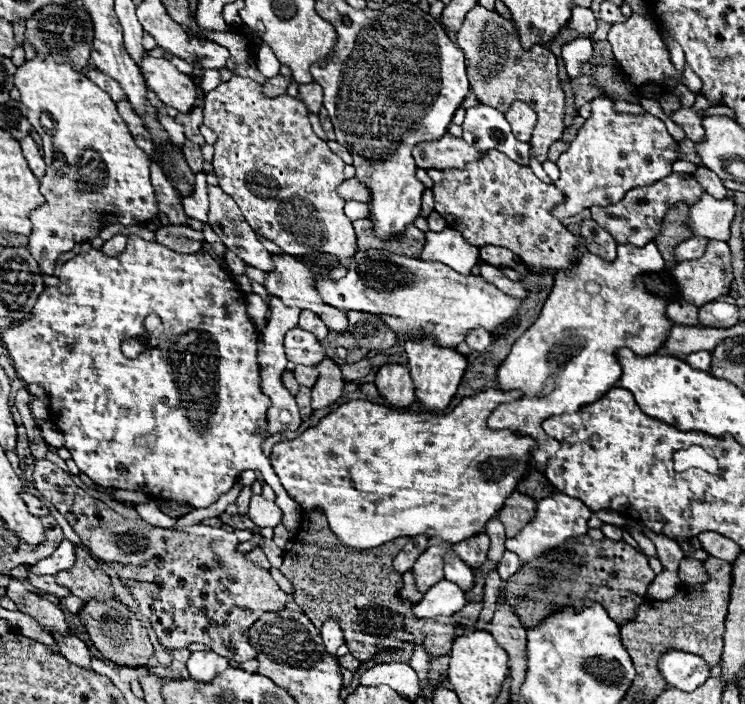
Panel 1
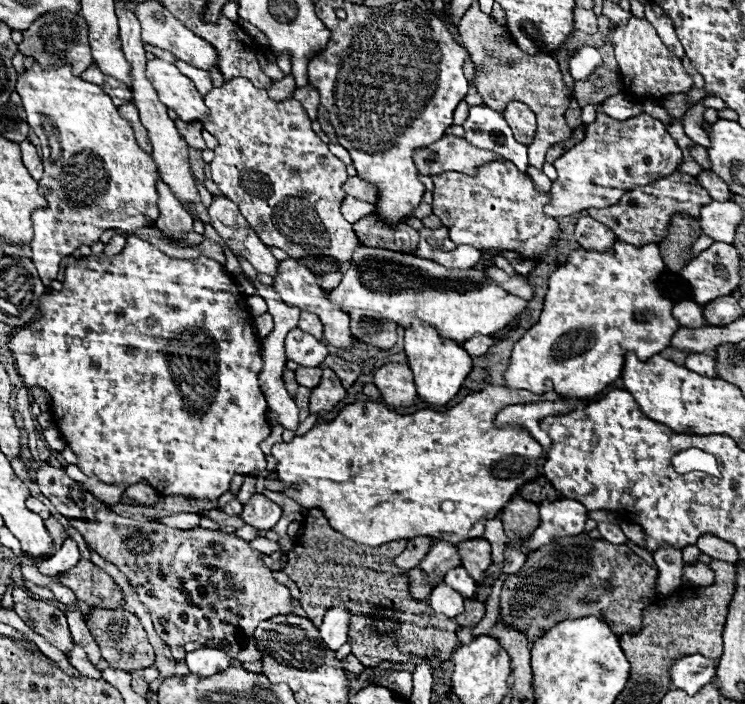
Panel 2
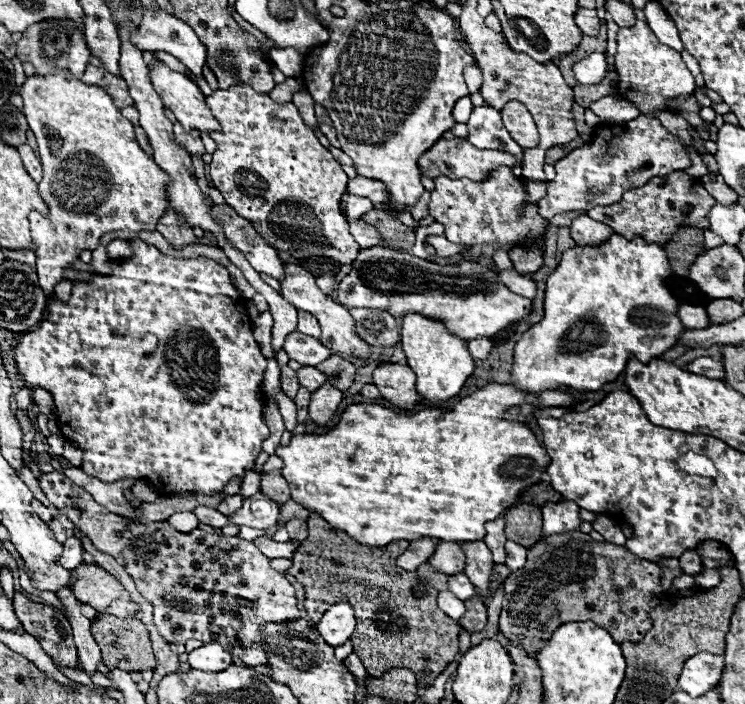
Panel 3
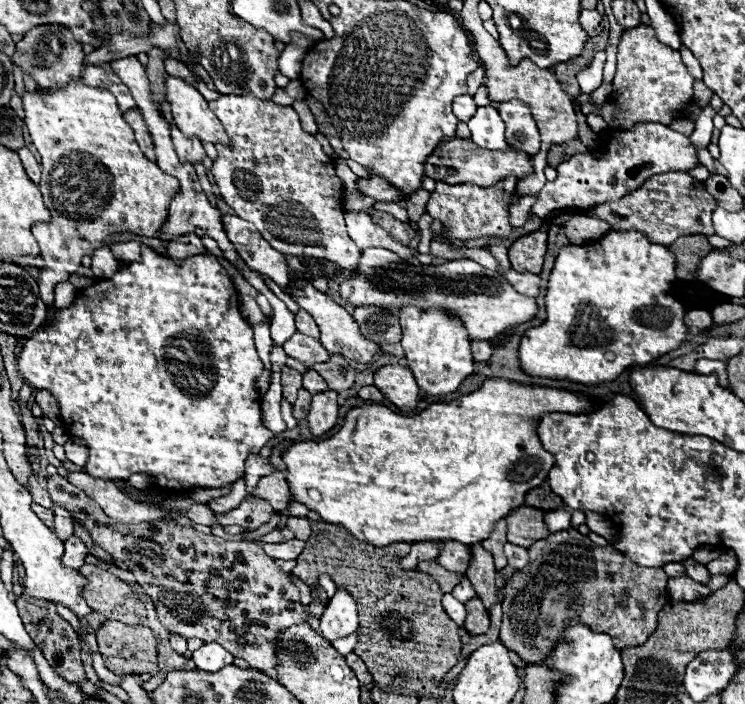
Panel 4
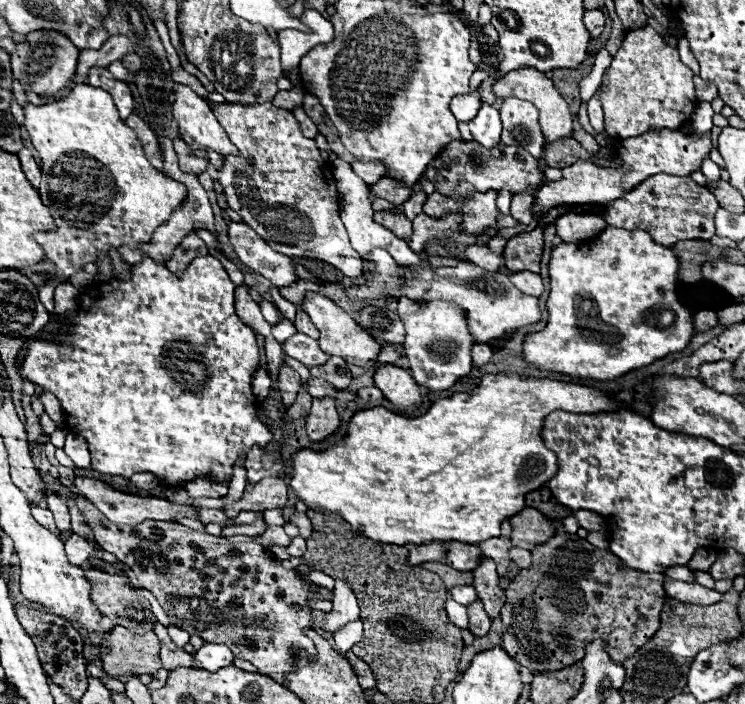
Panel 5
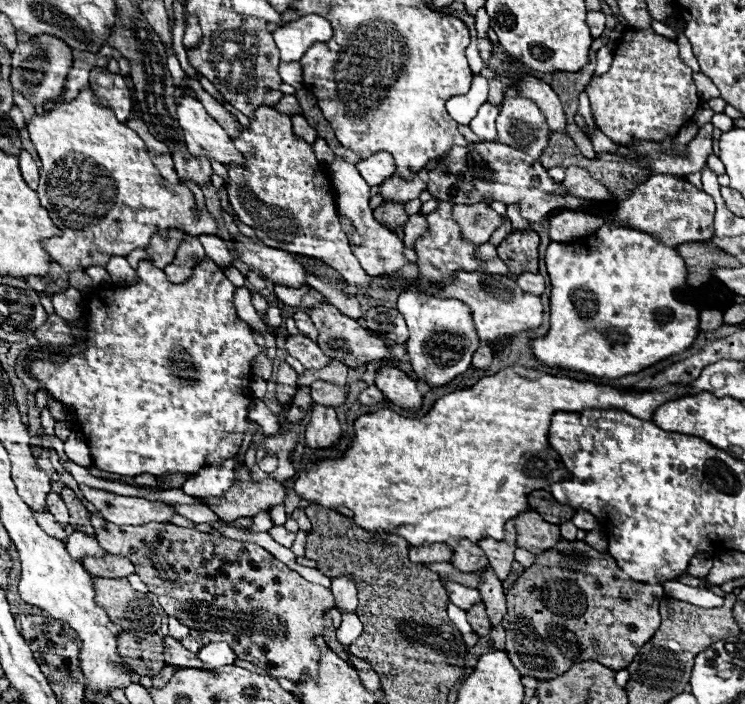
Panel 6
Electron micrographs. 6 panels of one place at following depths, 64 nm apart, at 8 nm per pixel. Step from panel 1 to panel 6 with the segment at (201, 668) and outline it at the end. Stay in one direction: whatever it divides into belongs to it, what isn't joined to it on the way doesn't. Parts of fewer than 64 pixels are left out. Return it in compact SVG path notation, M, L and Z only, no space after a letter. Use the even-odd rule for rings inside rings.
M208 642L206 646L202 646L198 656L204 662L206 670L228 666L228 664L234 664L234 660L236 660L234 650L226 642Z

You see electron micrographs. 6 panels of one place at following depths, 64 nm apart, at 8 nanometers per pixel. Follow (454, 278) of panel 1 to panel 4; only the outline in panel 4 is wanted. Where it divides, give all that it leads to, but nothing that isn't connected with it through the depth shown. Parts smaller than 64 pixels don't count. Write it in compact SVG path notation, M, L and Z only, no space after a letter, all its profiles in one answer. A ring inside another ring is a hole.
M368 248L366 252L362 252L360 276L354 274L350 280L346 280L340 286L340 296L354 306L380 306L380 308L400 310L402 306L414 304L418 308L432 308L432 306L446 308L462 320L462 324L468 330L468 336L472 340L490 340L490 338L502 334L504 330L508 330L512 326L530 322L538 314L536 298L518 294L508 284L508 280L504 276L500 276L498 272L486 270L484 266L480 266L472 260L452 260L452 262L446 262L446 264L440 264L440 266L428 266L428 264L420 264L414 258L410 258L408 262L400 260L394 252L390 252L386 248Z

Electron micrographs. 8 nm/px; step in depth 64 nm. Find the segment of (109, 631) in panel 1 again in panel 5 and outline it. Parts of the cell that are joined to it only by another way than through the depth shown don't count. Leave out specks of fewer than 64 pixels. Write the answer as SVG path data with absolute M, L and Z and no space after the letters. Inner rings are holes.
M116 626L106 636L108 652L104 656L104 670L110 676L140 676L156 674L160 664L160 640L154 632L144 636L128 632L124 626Z

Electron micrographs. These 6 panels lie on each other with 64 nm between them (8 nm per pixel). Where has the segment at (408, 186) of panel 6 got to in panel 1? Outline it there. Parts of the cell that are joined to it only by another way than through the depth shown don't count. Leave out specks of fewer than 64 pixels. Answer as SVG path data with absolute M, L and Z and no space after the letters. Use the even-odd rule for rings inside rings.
M350 178L350 180L344 180L340 186L338 186L338 194L344 198L344 200L358 200L358 202L370 202L370 190L366 188L366 184L358 182L356 178Z

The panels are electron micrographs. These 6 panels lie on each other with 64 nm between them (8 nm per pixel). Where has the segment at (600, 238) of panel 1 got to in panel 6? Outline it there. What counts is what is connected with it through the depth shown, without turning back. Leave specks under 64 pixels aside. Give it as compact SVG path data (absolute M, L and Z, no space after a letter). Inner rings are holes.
M560 210L548 218L550 226L550 240L552 242L570 242L582 236L588 236L590 232L598 230L604 224L602 218L584 214L584 212L572 212L572 210Z

